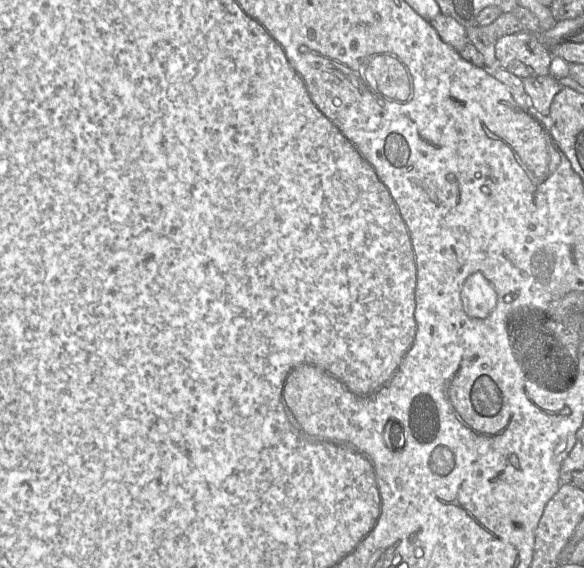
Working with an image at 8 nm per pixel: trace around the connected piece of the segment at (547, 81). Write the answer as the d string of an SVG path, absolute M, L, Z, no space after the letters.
M550 74L522 80L524 89L530 98L532 111L537 116L548 118L551 103L562 88L559 81Z

